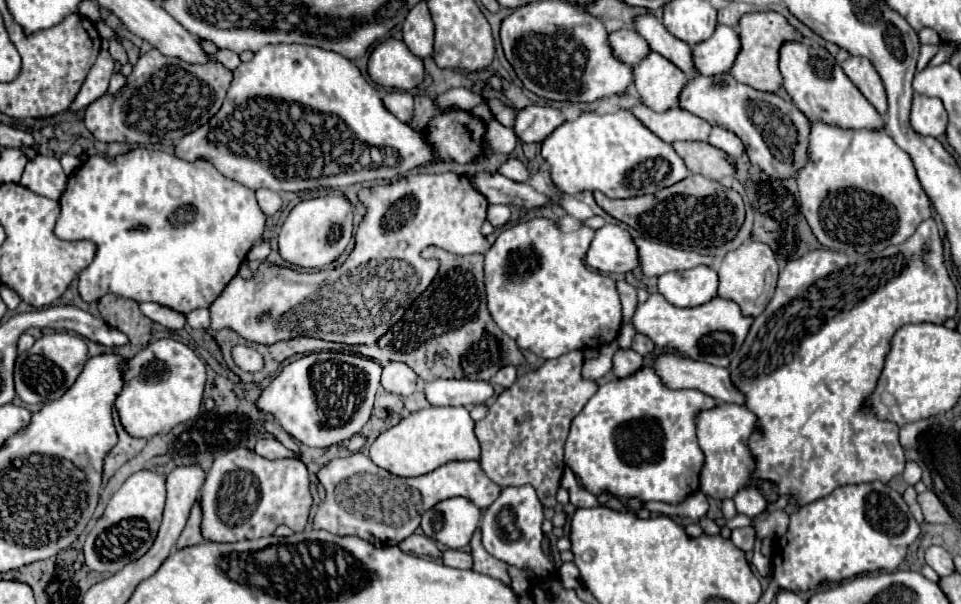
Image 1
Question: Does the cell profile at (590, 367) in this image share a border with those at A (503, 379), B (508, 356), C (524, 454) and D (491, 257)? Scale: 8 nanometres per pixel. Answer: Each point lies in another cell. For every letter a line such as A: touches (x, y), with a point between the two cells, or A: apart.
A: apart
B: apart
C: touches (582, 376)
D: touches (606, 343)

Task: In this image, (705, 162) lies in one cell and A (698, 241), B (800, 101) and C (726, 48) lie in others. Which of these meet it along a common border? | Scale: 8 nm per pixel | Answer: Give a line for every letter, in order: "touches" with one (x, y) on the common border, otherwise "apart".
A: touches (706, 177)
B: apart
C: apart

